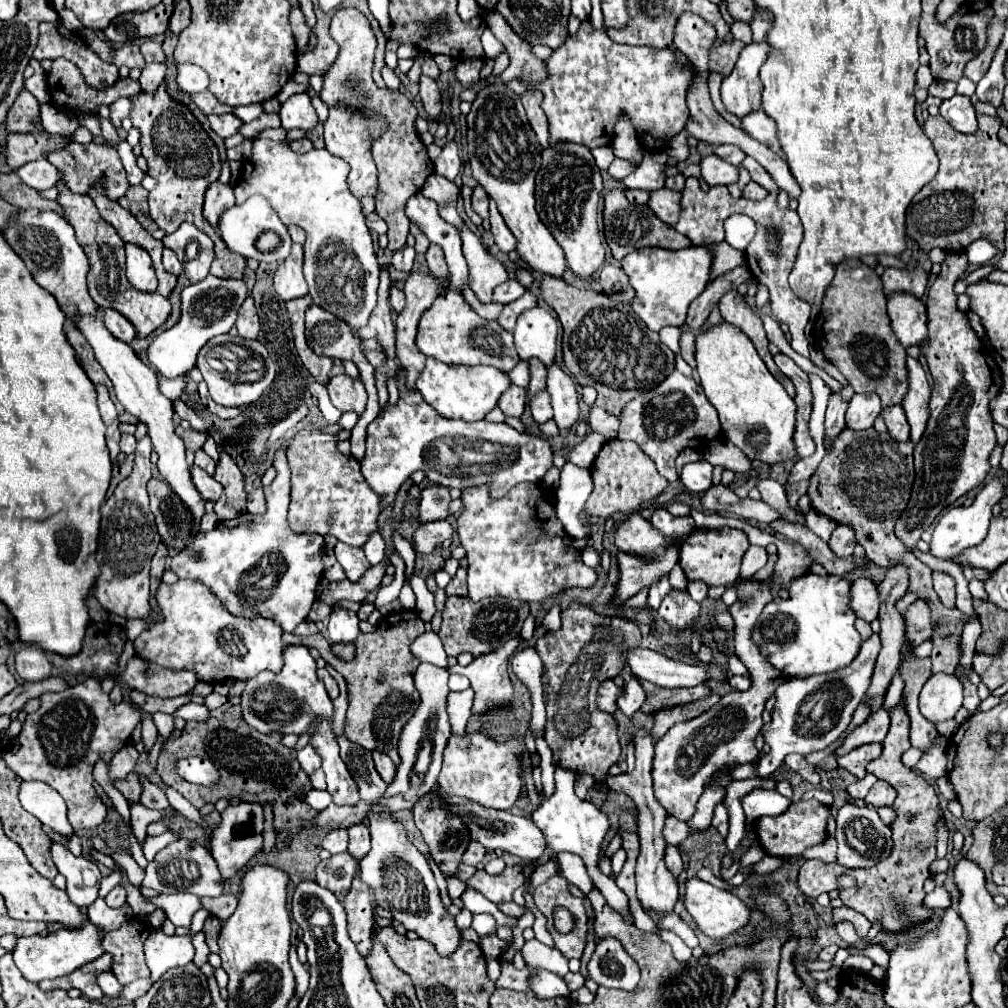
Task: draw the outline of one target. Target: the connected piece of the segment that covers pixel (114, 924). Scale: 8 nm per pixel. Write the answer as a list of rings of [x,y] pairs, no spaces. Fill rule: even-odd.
[[[98,898],[90,908],[88,908],[88,920],[96,924],[96,928],[102,928],[100,932],[110,932],[120,928],[120,924],[124,920],[128,920],[130,916],[134,916],[132,908],[128,904],[124,904],[122,908],[108,908],[104,898]]]

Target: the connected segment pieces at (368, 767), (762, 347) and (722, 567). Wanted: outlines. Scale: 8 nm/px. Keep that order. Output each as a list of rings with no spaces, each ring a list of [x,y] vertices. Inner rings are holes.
[[[336,736],[336,740],[340,746],[340,756],[346,762],[350,774],[354,776],[354,782],[358,784],[360,798],[378,800],[384,794],[384,788],[388,788],[388,784],[378,776],[372,754],[344,736]]]
[[[732,288],[732,292],[726,292],[722,298],[720,298],[720,312],[722,312],[722,318],[734,326],[738,326],[750,340],[752,344],[756,346],[760,358],[764,360],[764,364],[768,366],[770,374],[786,388],[786,392],[790,396],[794,396],[794,386],[792,382],[776,368],[774,360],[772,360],[772,354],[768,352],[768,338],[766,338],[766,332],[762,328],[762,318],[760,314],[746,304],[744,296],[740,296],[738,288]]]
[[[736,528],[694,530],[690,536],[684,536],[680,544],[680,566],[688,580],[702,580],[708,586],[728,586],[738,578],[740,560],[748,546],[746,534]]]

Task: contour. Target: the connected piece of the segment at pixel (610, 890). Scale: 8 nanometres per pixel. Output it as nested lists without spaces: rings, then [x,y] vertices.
[[[558,768],[556,770],[556,792],[544,800],[534,812],[532,812],[532,820],[534,824],[544,832],[544,838],[548,842],[548,850],[546,850],[546,856],[542,858],[542,862],[548,862],[552,858],[552,854],[558,854],[558,852],[572,852],[572,854],[578,854],[584,864],[586,864],[586,870],[588,870],[588,876],[594,884],[594,888],[598,888],[602,892],[602,896],[606,898],[608,906],[612,910],[616,910],[624,920],[626,924],[634,924],[634,916],[630,912],[630,906],[628,906],[628,896],[614,884],[614,880],[610,876],[604,876],[600,870],[598,870],[598,856],[600,856],[600,846],[602,846],[602,840],[610,828],[610,820],[608,816],[596,808],[592,802],[588,800],[580,800],[576,794],[574,794],[574,778],[576,774],[570,772],[570,770],[564,770],[564,768]]]

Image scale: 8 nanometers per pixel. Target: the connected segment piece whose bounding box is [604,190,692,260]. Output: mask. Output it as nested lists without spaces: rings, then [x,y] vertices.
[[[612,190],[604,196],[604,234],[606,234],[608,246],[612,250],[612,256],[616,260],[622,260],[632,250],[638,250],[644,246],[658,246],[658,248],[666,248],[666,250],[682,250],[682,248],[692,246],[692,242],[684,234],[680,234],[672,226],[660,222],[648,206],[630,204],[622,190]]]

